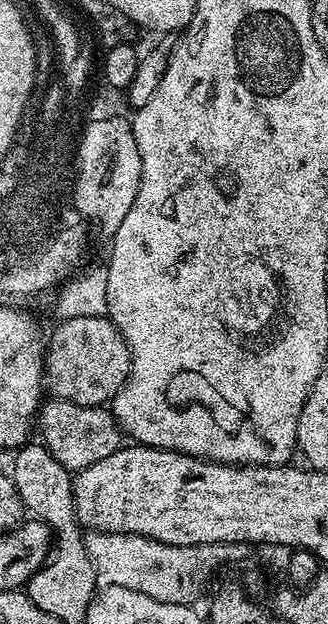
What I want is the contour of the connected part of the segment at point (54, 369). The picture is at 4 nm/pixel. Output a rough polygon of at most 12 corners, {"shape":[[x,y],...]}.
{"shape":[[73,315],[49,334],[55,398],[105,406],[130,374],[106,315]]}

